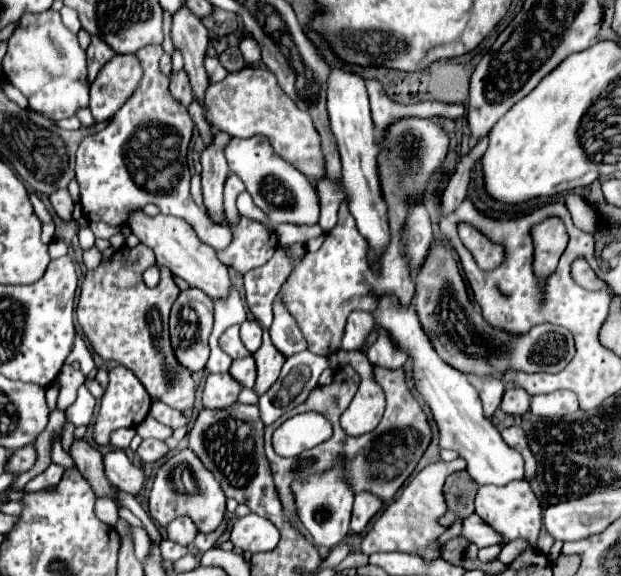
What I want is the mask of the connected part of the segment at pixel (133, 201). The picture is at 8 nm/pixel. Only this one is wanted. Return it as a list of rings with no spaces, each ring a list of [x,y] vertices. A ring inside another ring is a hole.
[[[143,47],[143,51],[137,51],[137,55],[139,55],[139,59],[141,59],[141,63],[143,63],[143,71],[145,71],[145,75],[143,75],[143,79],[141,79],[141,83],[139,83],[137,91],[135,91],[135,95],[133,95],[133,97],[125,103],[125,107],[121,107],[121,109],[115,113],[115,117],[113,117],[113,121],[109,123],[109,127],[105,127],[103,131],[99,131],[99,133],[95,133],[95,135],[87,135],[87,137],[83,137],[83,139],[81,139],[81,143],[79,143],[79,149],[77,149],[77,181],[79,181],[79,187],[81,187],[81,205],[83,205],[83,215],[87,217],[87,221],[103,221],[103,223],[109,223],[109,225],[125,225],[127,215],[129,215],[131,211],[141,209],[141,207],[145,207],[147,203],[155,203],[155,205],[161,209],[161,213],[185,219],[185,221],[187,221],[187,223],[189,223],[189,225],[197,231],[197,236],[201,239],[201,241],[203,241],[203,243],[212,246],[216,251],[224,249],[227,245],[229,245],[233,237],[231,229],[219,225],[213,225],[213,223],[205,217],[205,211],[203,211],[203,209],[199,209],[199,207],[193,203],[191,193],[189,193],[187,145],[189,145],[189,139],[191,139],[191,133],[193,133],[193,121],[191,121],[191,117],[189,117],[187,109],[185,109],[185,107],[179,107],[179,103],[175,103],[175,99],[171,99],[171,93],[169,93],[169,77],[161,75],[161,71],[159,71],[159,57],[163,55],[163,49],[161,49],[161,47]],[[99,179],[127,179],[127,187],[103,187],[103,185],[99,187]]]

